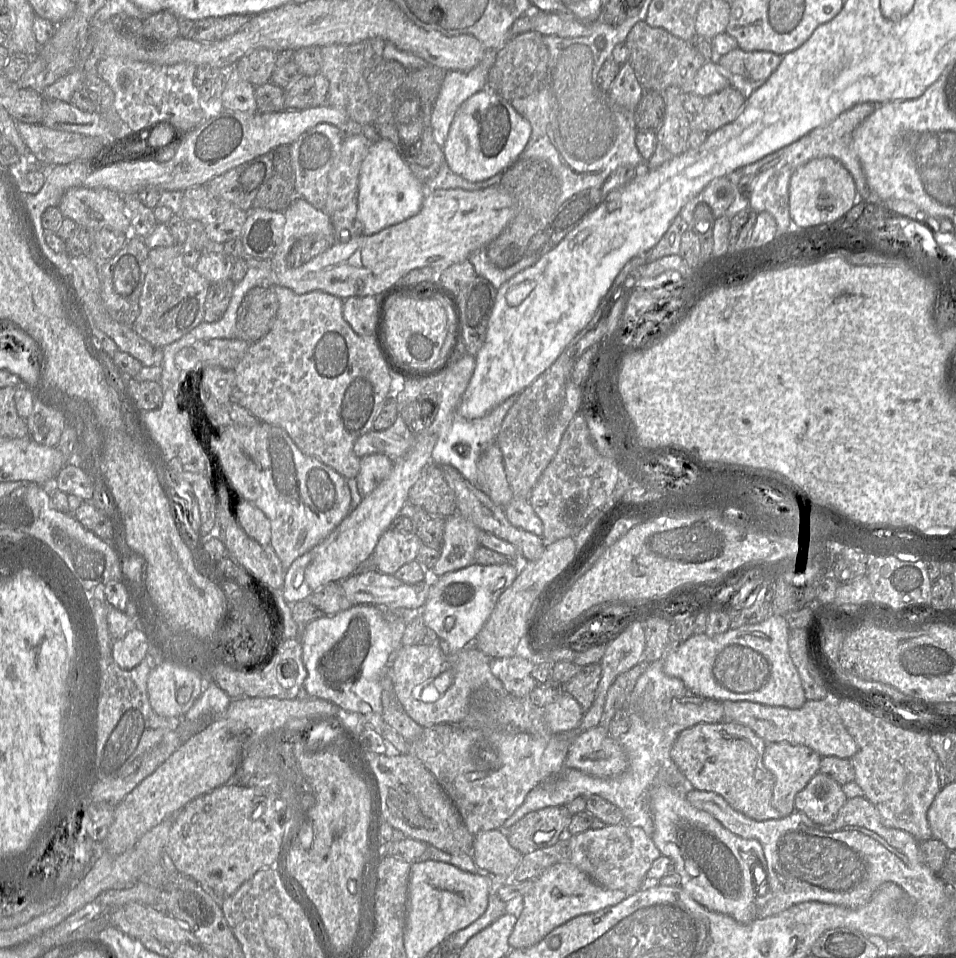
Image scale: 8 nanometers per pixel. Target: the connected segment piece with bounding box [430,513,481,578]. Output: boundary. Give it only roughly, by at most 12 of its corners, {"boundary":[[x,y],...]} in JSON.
{"boundary":[[459,513],[445,520],[432,578],[474,564],[480,528]]}

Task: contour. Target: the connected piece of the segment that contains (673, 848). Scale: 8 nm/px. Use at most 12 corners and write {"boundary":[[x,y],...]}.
{"boundary":[[652,792],[652,840],[680,887],[740,923],[771,898],[760,842]]}

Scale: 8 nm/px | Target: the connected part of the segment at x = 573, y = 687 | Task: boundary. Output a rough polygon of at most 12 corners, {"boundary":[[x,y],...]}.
{"boundary":[[600,663],[582,666],[565,693],[591,707],[602,676]]}

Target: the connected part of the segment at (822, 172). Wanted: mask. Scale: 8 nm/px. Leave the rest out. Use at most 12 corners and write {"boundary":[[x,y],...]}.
{"boundary":[[815,158],[789,182],[800,228],[842,221],[856,185],[836,159]]}

